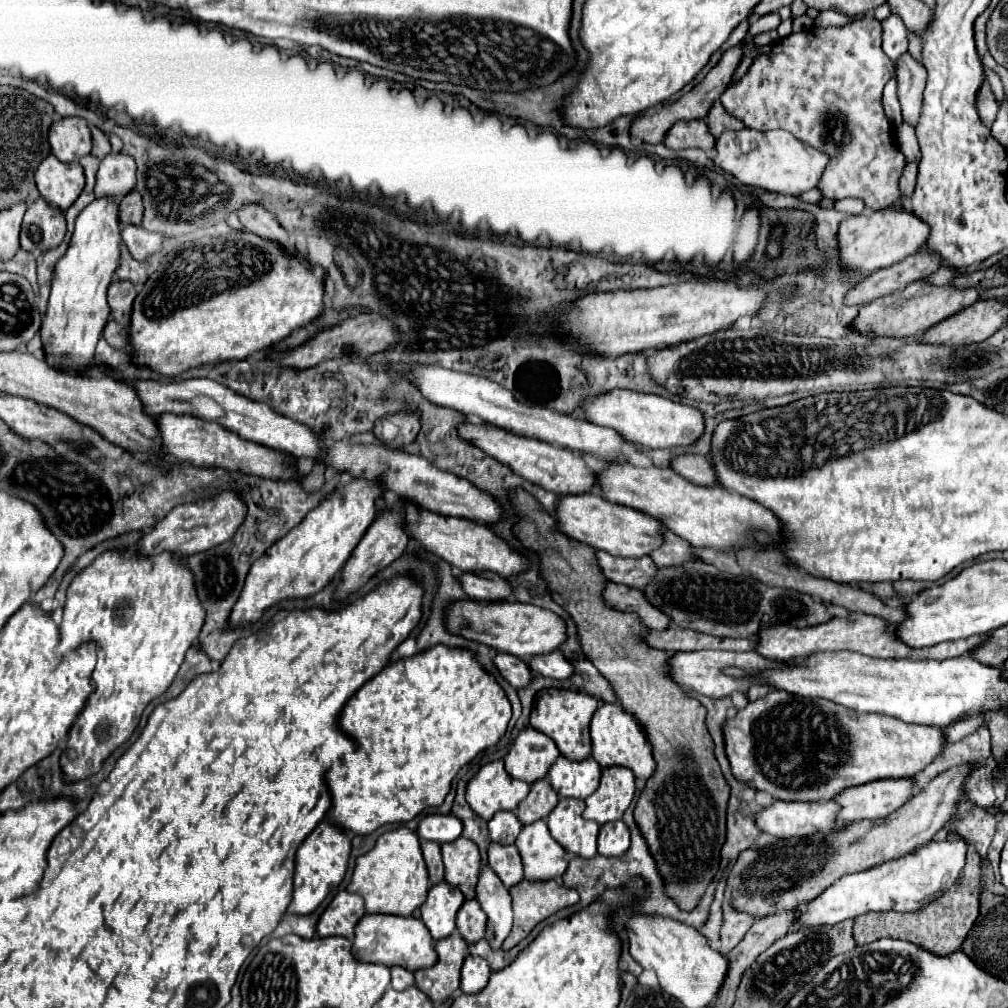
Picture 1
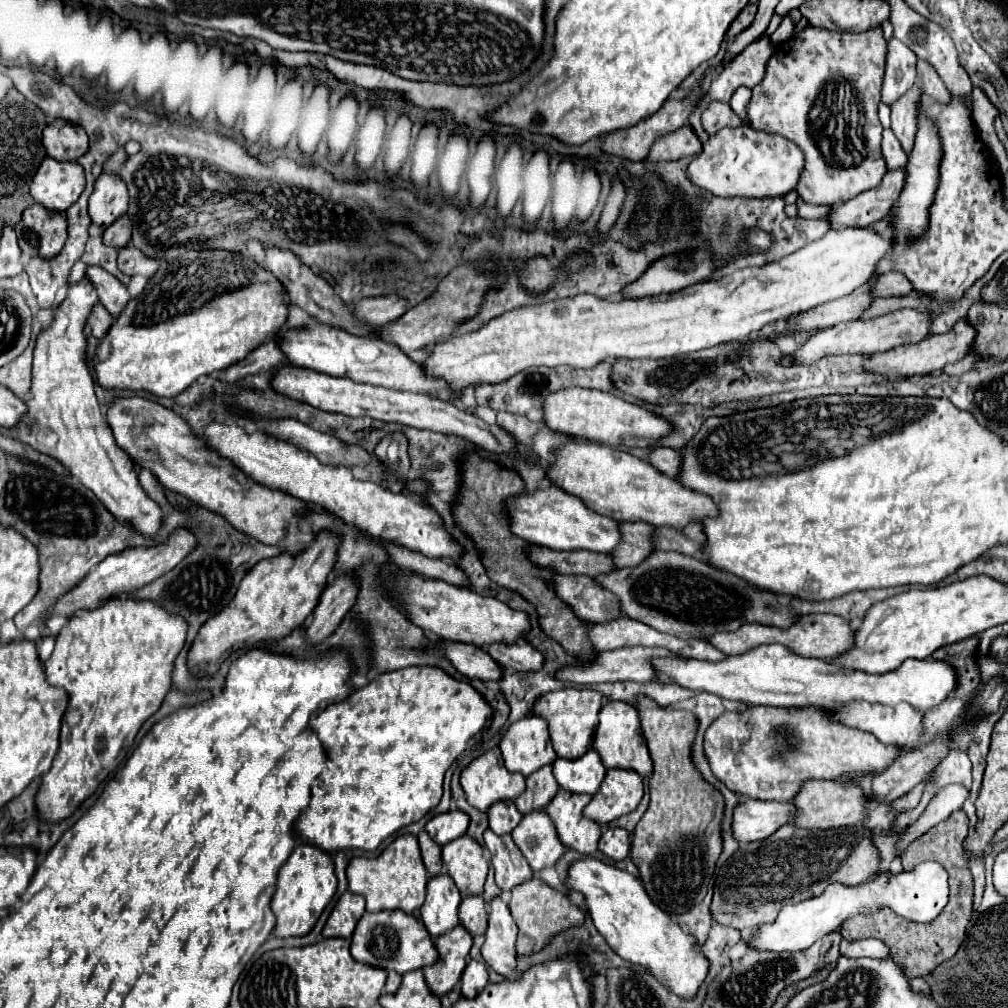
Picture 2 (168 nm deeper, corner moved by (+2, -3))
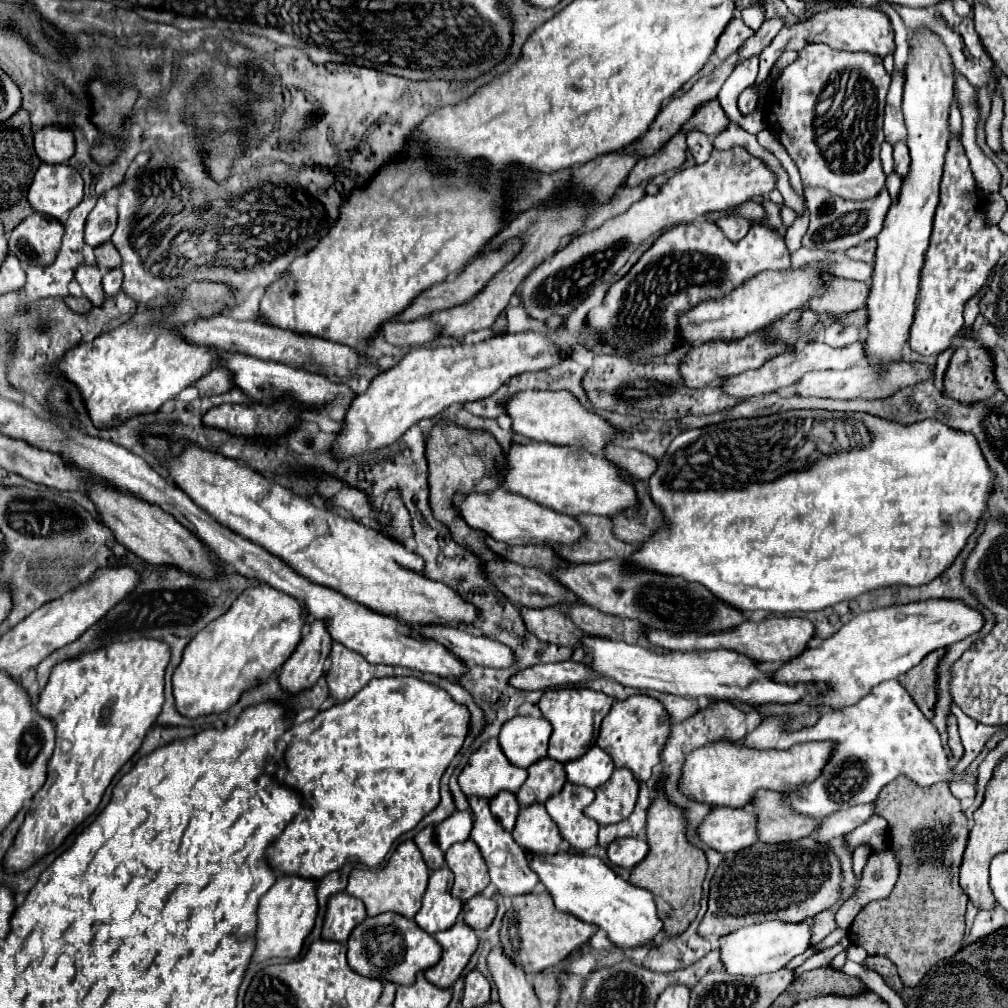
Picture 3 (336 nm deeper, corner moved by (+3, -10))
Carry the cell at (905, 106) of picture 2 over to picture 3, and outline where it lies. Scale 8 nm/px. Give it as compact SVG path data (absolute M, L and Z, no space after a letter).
M906 142L894 144L894 172L904 180L910 172L910 154Z

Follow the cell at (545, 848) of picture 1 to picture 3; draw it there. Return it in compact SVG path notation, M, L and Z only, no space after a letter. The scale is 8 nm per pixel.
M532 804L528 808L520 808L512 834L514 840L522 848L526 848L526 852L540 852L540 854L556 854L558 844L562 840L558 826L548 816L544 804Z

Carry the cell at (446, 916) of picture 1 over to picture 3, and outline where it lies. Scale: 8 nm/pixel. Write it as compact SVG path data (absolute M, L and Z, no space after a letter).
M448 866L438 868L430 874L422 908L414 916L416 924L428 934L436 934L450 928L462 912L462 902L450 894L450 882L452 872Z

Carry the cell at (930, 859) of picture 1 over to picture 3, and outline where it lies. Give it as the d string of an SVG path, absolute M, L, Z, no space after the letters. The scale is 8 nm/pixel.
M780 920L760 922L754 926L740 928L728 936L722 936L718 940L718 946L720 946L720 960L728 974L754 978L760 974L776 972L794 956L806 952L806 948L810 946L810 926L806 922L804 924L780 924Z

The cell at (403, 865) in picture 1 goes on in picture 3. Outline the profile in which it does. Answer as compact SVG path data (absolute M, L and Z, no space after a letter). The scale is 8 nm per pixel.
M406 840L392 854L388 864L378 870L354 868L348 878L346 892L360 898L366 906L368 916L378 916L382 912L398 912L406 918L414 918L422 906L422 896L428 882L428 866L422 860L418 846L412 840Z

